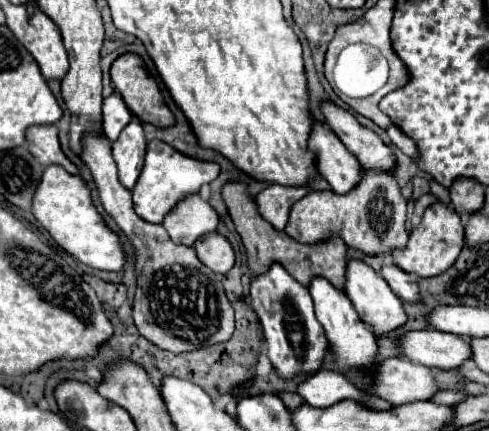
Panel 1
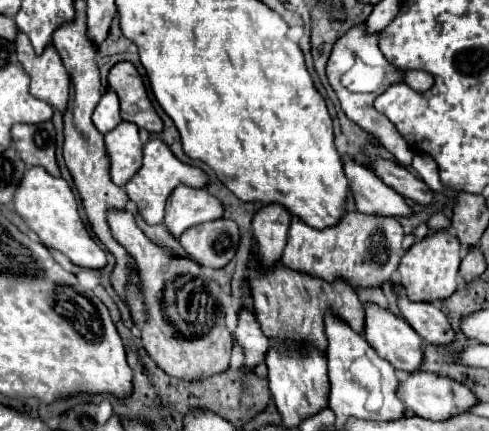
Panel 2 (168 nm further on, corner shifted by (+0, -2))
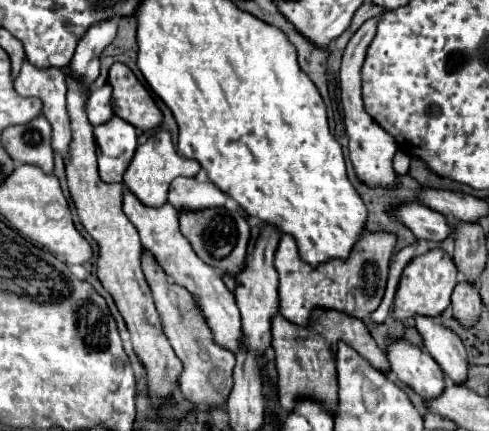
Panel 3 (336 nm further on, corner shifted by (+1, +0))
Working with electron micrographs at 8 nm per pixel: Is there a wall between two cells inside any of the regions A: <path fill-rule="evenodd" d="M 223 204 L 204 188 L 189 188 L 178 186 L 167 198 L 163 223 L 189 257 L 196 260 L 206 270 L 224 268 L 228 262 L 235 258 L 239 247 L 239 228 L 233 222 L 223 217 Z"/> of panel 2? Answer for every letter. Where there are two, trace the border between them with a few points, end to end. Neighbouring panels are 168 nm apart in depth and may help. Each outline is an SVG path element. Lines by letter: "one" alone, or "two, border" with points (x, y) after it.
A: two, border (222, 217), (209, 222), (198, 223), (188, 228), (179, 237), (179, 240)

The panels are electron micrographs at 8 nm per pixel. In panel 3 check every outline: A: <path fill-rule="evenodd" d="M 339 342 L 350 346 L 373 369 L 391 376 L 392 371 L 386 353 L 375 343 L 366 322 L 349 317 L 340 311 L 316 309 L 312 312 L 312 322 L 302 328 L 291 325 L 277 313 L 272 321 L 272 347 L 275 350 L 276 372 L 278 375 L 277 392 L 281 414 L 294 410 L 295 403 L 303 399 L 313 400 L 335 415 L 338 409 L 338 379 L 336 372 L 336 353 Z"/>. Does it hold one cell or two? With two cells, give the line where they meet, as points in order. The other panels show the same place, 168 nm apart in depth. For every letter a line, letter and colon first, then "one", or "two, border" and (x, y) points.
A: one

